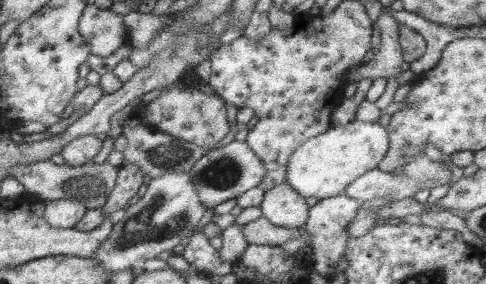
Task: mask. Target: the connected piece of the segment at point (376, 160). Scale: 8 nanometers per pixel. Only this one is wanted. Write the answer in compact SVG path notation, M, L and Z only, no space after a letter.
M352 121L329 128L322 134L303 142L291 155L286 169L286 184L290 184L304 198L318 200L344 194L354 180L378 168L389 149L386 127L380 123Z

